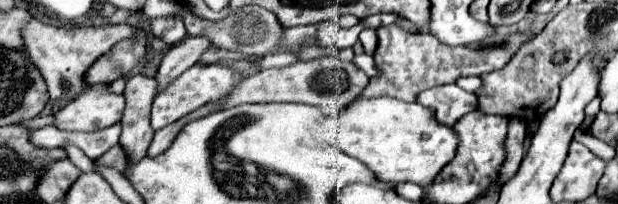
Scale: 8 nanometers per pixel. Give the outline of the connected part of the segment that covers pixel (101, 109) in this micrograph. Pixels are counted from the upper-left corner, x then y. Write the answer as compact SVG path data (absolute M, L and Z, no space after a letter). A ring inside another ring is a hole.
M93 85L93 87L89 87L89 91L81 93L75 101L71 101L67 107L63 107L57 113L55 125L63 131L85 131L85 133L99 131L99 129L105 129L105 127L111 127L111 125L119 123L121 115L123 115L123 109L125 109L123 95L109 93L107 85Z

